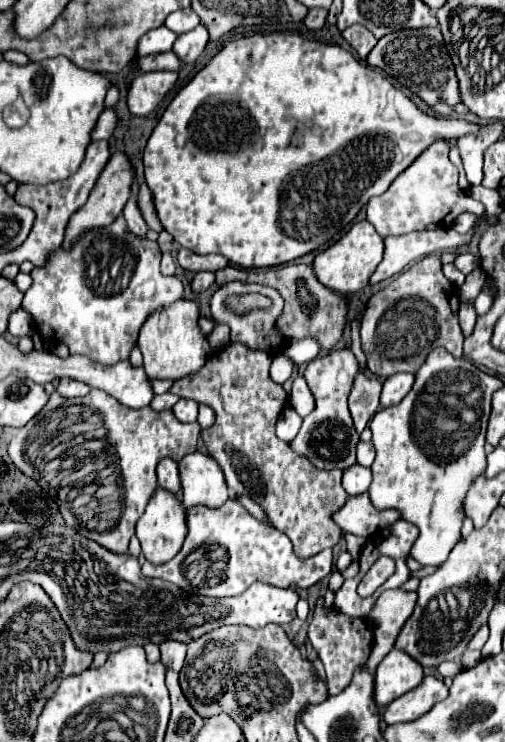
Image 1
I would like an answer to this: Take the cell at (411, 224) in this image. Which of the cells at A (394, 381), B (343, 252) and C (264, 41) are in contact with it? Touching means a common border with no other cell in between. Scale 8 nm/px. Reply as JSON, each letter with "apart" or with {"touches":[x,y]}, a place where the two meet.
{"A":"apart","B":{"touches":[374,228]},"C":{"touches":[405,169]}}

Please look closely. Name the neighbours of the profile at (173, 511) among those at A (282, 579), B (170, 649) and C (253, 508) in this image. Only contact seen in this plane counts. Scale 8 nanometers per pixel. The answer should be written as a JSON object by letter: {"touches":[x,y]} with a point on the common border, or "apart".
{"A":{"touches":[179,549]},"B":"apart","C":"apart"}

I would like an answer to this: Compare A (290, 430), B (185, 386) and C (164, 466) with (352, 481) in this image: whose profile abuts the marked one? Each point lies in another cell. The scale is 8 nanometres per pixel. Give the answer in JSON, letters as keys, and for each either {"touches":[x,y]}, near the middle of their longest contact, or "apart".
{"A":"apart","B":{"touches":[343,486]},"C":"apart"}

